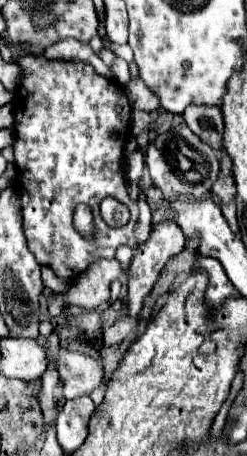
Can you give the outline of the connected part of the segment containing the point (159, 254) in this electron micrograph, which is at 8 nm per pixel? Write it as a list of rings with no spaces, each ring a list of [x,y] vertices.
[[[174,221],[158,223],[152,229],[150,237],[142,245],[138,245],[138,249],[132,257],[132,265],[128,269],[128,317],[132,317],[132,319],[140,317],[140,311],[144,307],[144,299],[152,293],[156,281],[160,279],[162,271],[166,269],[166,263],[172,257],[180,255],[182,251],[184,251],[184,233],[182,233],[182,229],[178,229],[174,225]]]

